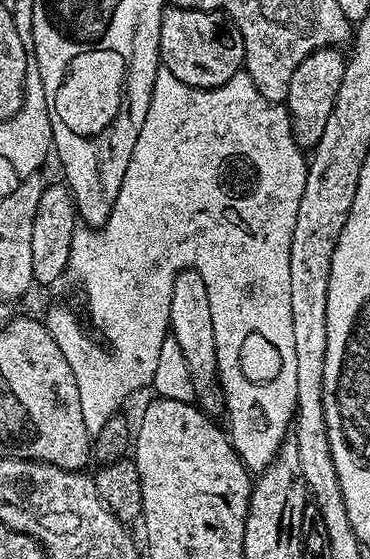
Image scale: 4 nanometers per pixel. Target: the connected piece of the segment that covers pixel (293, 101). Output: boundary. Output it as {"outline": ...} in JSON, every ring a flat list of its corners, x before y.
{"outline":[[339,47,314,50,302,62,298,62,298,70,294,70,294,78,290,78,286,107,288,117,292,120,292,133,298,146,305,150,315,148,318,138,326,130,326,122,330,119,330,110,334,110,334,98,338,98,338,86,342,86,342,74,346,56]]}

